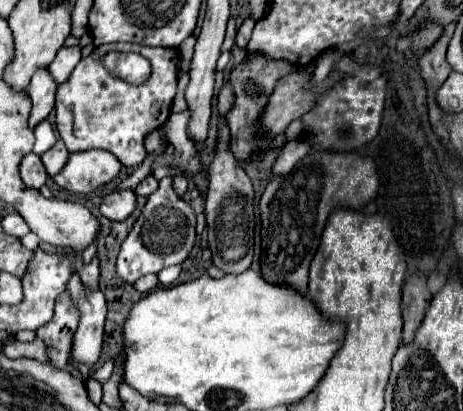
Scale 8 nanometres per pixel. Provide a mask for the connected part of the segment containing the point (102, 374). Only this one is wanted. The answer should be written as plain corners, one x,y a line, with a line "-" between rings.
108,360
102,368
98,368
96,372
92,372
92,378
96,380
96,382
100,382
100,384
104,384
110,376
112,376
112,370
114,370
114,364
112,364
112,360

